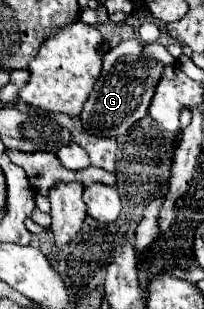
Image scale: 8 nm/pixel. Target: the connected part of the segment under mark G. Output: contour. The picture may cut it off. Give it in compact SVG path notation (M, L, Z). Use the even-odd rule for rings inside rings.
M122 40L118 46L104 54L102 74L92 90L92 134L96 136L118 136L126 134L140 118L144 118L150 100L154 96L156 82L160 80L164 64L148 60L142 54L138 40Z

